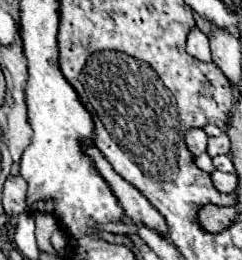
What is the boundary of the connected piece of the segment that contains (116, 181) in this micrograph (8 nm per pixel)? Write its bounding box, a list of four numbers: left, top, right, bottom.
[83,143,167,233]

